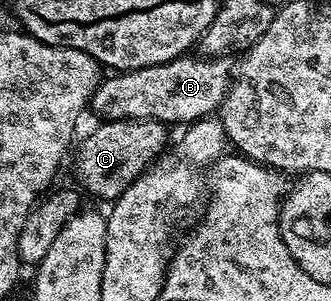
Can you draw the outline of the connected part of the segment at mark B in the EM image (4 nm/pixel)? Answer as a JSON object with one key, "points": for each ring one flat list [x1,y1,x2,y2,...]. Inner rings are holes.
{"points":[[185,55,176,57,170,63,162,63,154,67,116,71,105,76,96,86,90,98,90,109,100,116,101,122,106,121,162,121,173,123,177,121,180,127,187,126,193,121,199,121,209,115,215,114,224,102,228,93,228,86,234,76,233,66,228,66,229,58,209,57,207,55]]}

